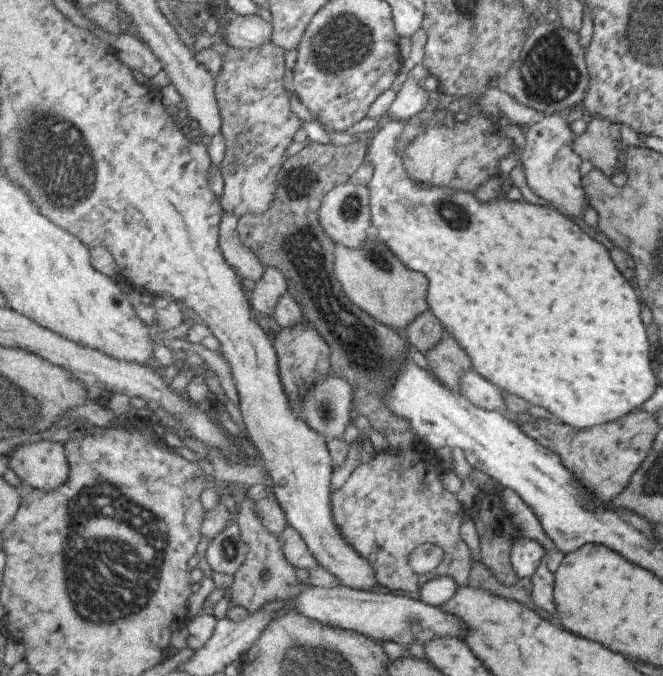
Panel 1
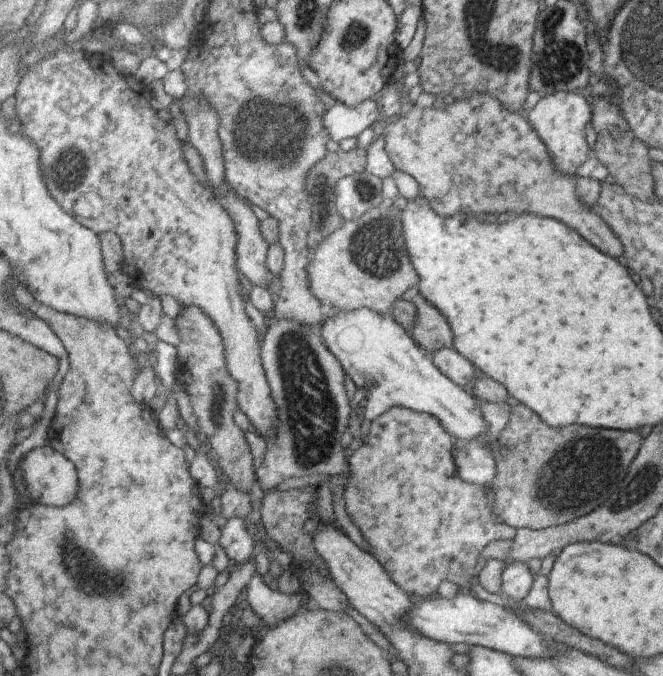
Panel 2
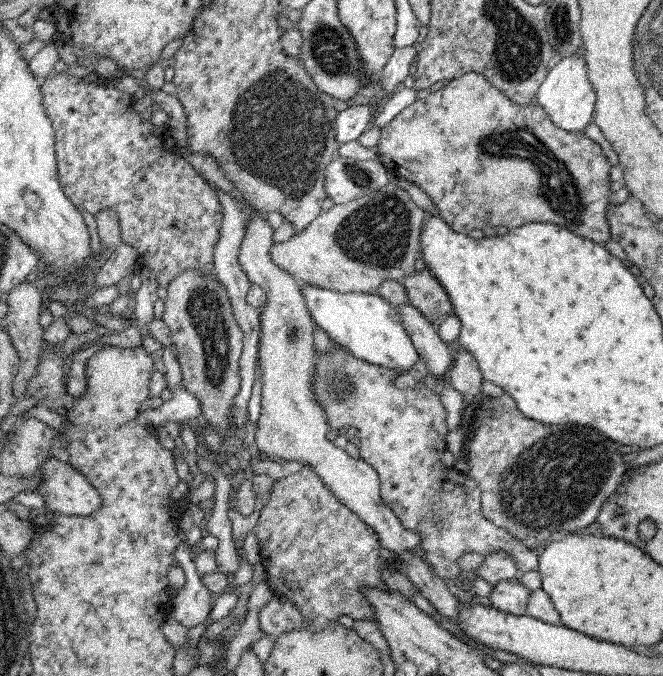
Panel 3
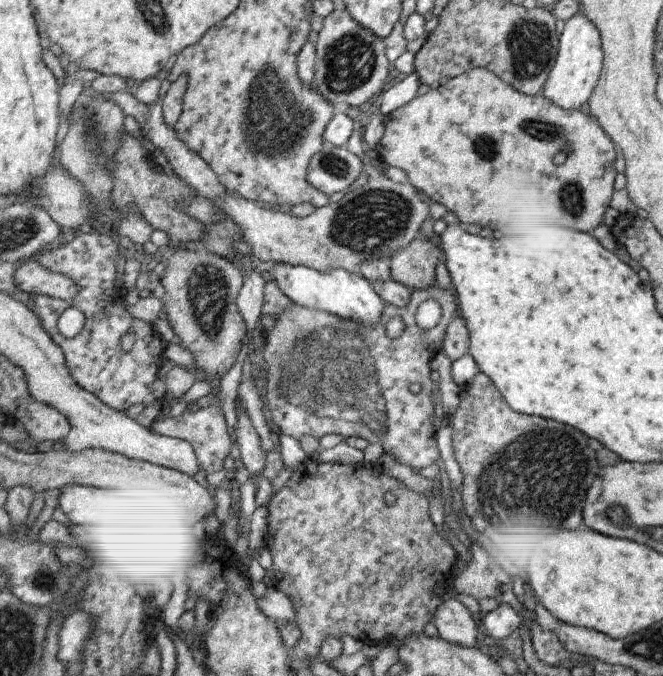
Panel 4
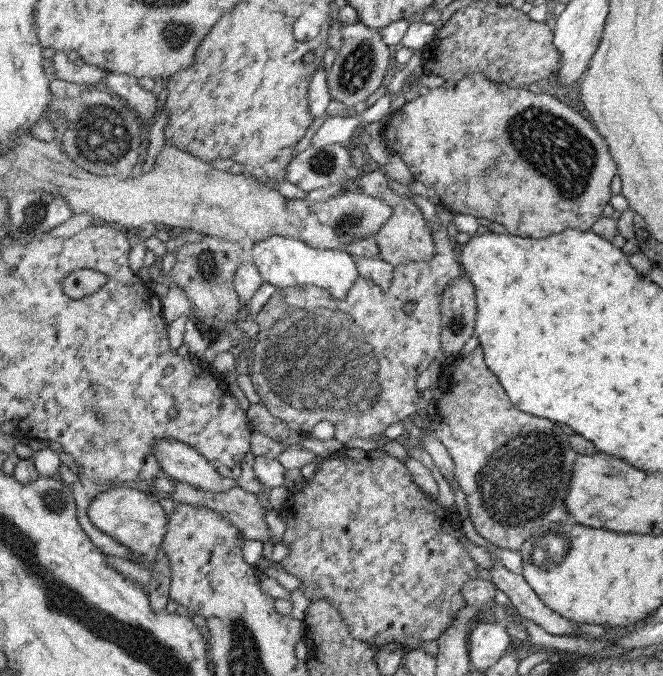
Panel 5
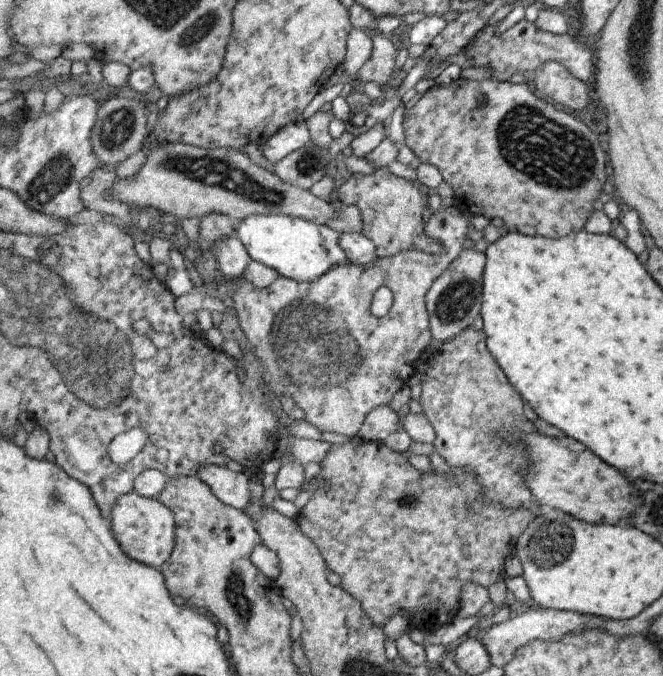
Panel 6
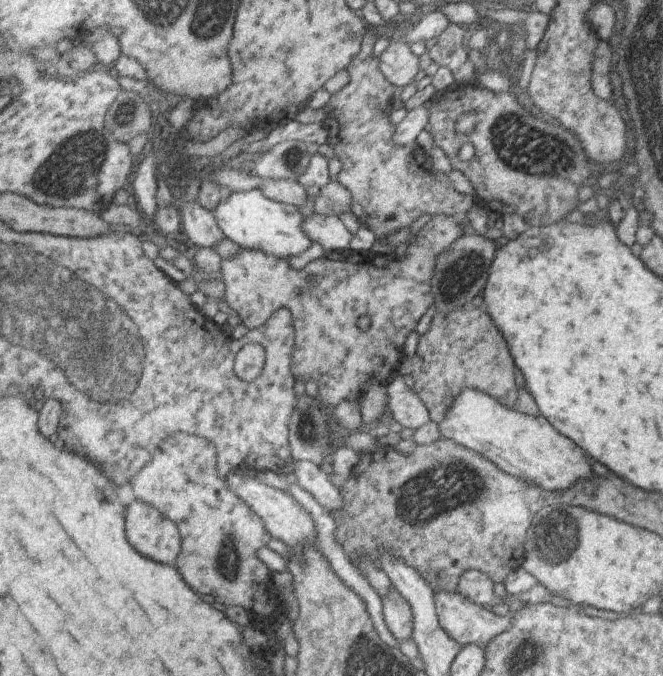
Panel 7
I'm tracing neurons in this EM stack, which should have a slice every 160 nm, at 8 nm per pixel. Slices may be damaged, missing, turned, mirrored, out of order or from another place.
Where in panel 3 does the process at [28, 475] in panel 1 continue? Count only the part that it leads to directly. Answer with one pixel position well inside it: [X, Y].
[68, 492]

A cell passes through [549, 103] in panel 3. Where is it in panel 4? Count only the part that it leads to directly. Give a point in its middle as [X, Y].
[578, 61]

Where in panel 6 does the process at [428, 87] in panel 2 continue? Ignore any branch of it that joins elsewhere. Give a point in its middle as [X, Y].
[523, 48]

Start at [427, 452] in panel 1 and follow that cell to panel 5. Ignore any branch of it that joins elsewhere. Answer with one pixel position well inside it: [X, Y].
[358, 362]

